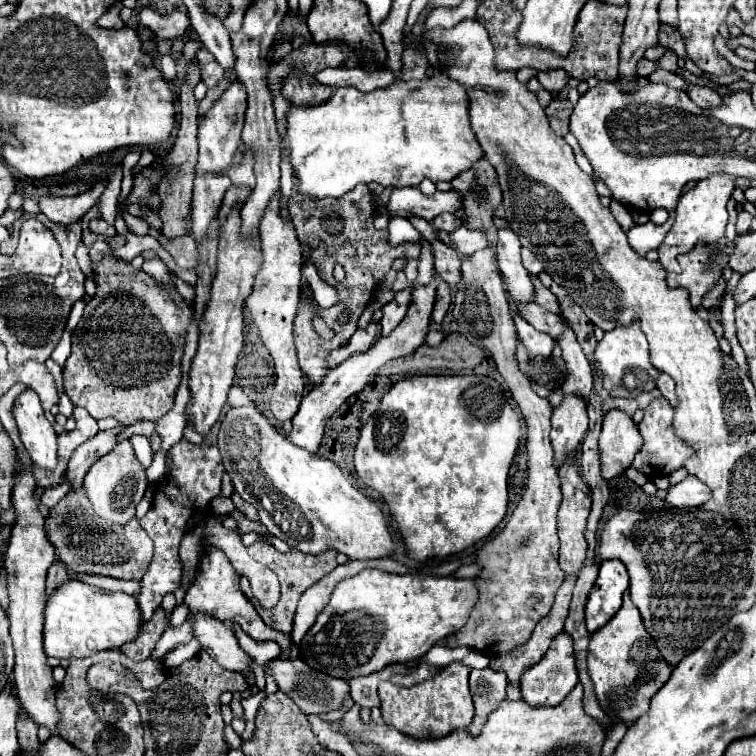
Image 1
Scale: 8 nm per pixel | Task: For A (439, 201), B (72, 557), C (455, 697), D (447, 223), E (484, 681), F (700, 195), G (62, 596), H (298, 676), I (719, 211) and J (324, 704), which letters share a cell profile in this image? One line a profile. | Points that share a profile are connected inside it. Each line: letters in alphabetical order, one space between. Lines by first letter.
A
B
C
D
E
F I
G
H J

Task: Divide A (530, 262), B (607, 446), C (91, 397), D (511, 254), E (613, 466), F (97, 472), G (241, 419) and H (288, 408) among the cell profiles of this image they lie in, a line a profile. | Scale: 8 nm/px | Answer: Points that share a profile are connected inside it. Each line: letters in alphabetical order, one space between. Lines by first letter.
A
B E
C
D
F
G
H

